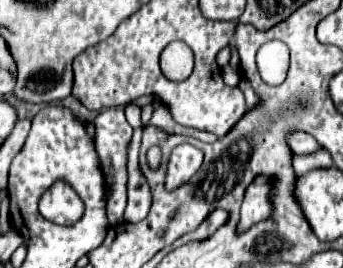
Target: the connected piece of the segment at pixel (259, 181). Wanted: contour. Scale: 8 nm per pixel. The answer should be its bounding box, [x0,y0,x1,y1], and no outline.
[237,177,271,233]

